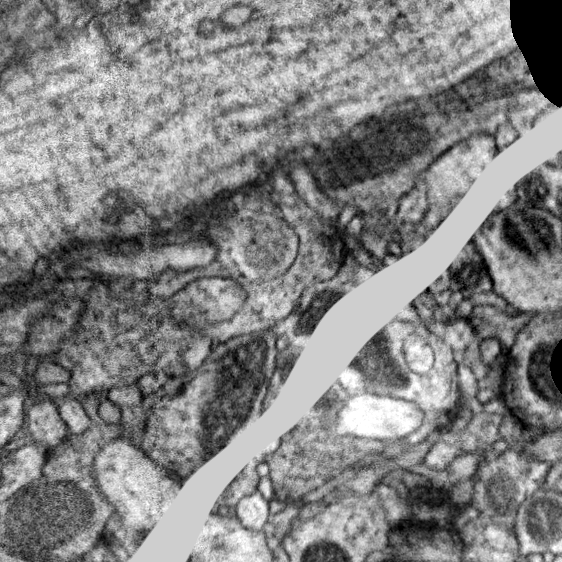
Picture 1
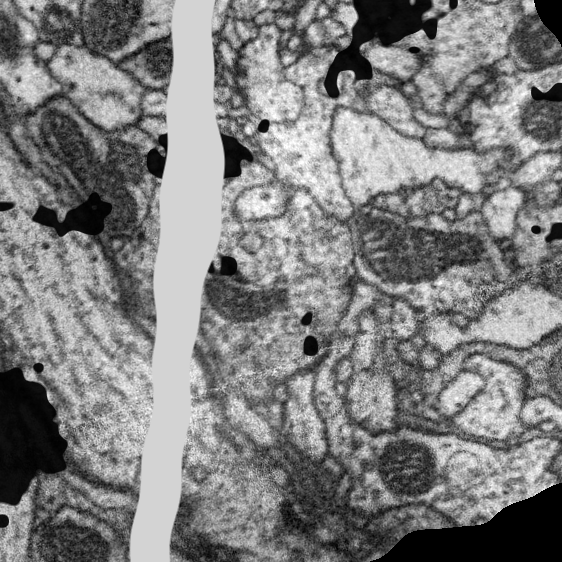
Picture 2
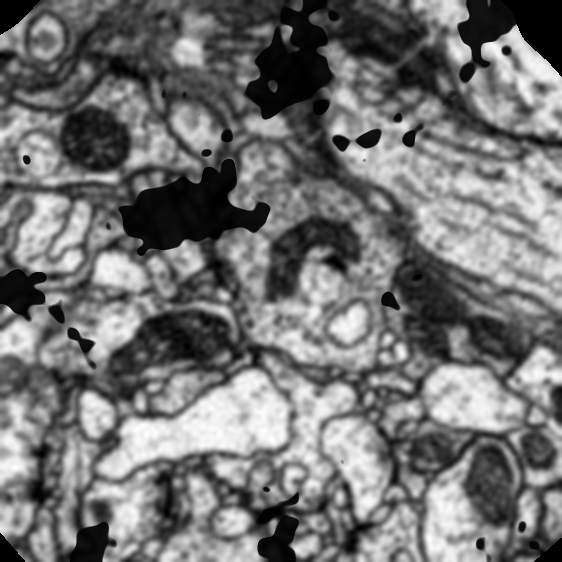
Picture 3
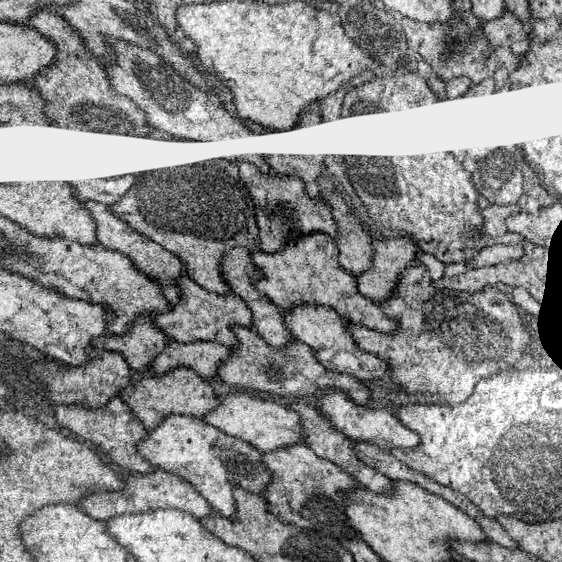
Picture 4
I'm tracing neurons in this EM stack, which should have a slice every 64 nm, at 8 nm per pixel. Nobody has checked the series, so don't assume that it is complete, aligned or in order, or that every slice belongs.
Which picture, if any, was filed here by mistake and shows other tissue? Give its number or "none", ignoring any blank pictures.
4

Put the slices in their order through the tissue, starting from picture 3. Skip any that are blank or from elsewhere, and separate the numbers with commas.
3, 2, 1

